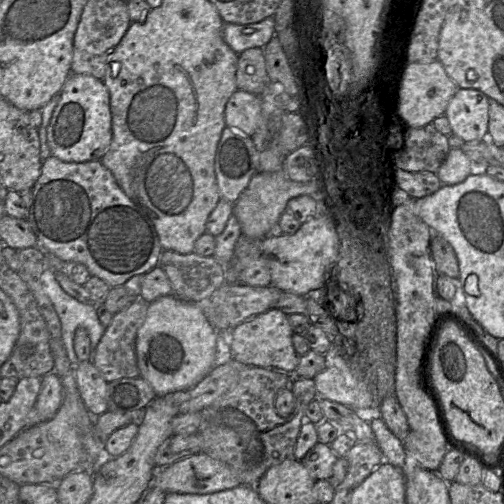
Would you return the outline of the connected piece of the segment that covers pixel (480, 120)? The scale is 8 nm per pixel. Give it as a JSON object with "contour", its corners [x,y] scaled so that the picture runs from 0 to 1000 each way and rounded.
{"contour":[[[909,177],[881,224],[897,266],[923,284],[966,276],[970,210],[972,196],[954,181]]]}

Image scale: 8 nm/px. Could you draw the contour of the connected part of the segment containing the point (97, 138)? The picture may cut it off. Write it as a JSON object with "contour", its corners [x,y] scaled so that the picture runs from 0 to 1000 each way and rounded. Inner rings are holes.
{"contour":[[[141,145],[117,188],[93,254],[101,308],[153,323],[202,315],[222,280],[218,188],[204,159],[175,147]]]}

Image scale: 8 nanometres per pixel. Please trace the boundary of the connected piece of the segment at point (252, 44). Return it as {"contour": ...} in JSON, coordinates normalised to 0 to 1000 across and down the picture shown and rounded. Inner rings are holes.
{"contour":[[[534,32],[510,46],[442,50],[446,83],[470,105],[478,107],[494,95],[524,93],[546,69],[546,42]]]}

